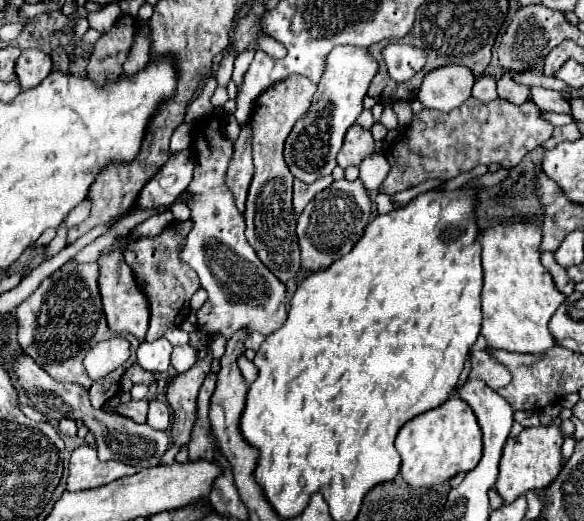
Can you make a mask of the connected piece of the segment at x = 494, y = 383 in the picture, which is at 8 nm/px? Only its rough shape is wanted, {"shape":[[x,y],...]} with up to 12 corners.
{"shape":[[489,350],[471,354],[471,378],[493,390],[511,382]]}

